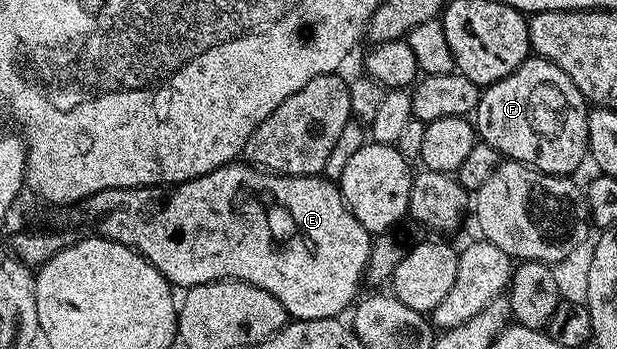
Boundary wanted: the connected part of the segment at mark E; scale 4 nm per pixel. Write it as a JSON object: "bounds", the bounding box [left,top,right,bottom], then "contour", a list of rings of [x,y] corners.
{"bounds":[58,160,372,320],"contour":[[[235,160],[199,178],[177,183],[171,190],[174,190],[171,194],[161,194],[163,191],[156,186],[101,190],[83,200],[80,209],[59,209],[62,210],[58,214],[62,221],[59,223],[70,224],[81,218],[95,222],[101,237],[131,246],[143,254],[174,288],[227,280],[247,282],[264,288],[264,292],[272,292],[294,320],[336,318],[355,305],[358,285],[363,285],[370,264],[372,235],[352,216],[341,189],[331,179],[271,173]]]}

